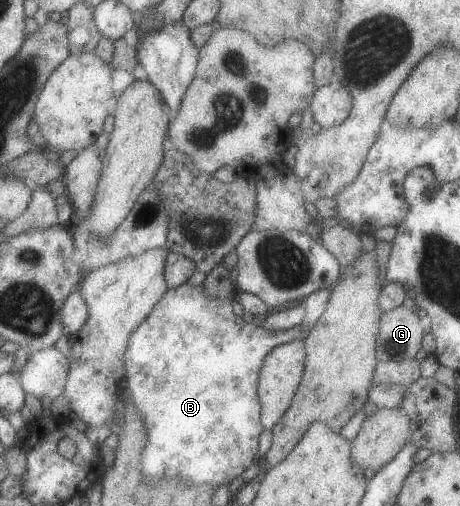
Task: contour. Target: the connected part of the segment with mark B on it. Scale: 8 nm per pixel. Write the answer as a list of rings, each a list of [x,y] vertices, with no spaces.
[[[181,285],[168,290],[163,300],[154,308],[154,311],[143,321],[141,326],[131,335],[130,347],[127,354],[127,374],[125,387],[128,388],[143,415],[148,428],[148,445],[143,455],[143,470],[148,485],[158,485],[163,476],[183,478],[189,486],[211,484],[219,488],[221,485],[234,484],[239,481],[241,474],[255,463],[259,458],[259,436],[263,434],[262,402],[259,394],[260,374],[266,356],[277,346],[290,343],[299,339],[305,339],[306,334],[301,326],[293,327],[284,331],[270,331],[269,329],[255,326],[253,323],[245,322],[241,316],[233,312],[233,300],[213,299],[205,291],[204,286],[197,287]]]

